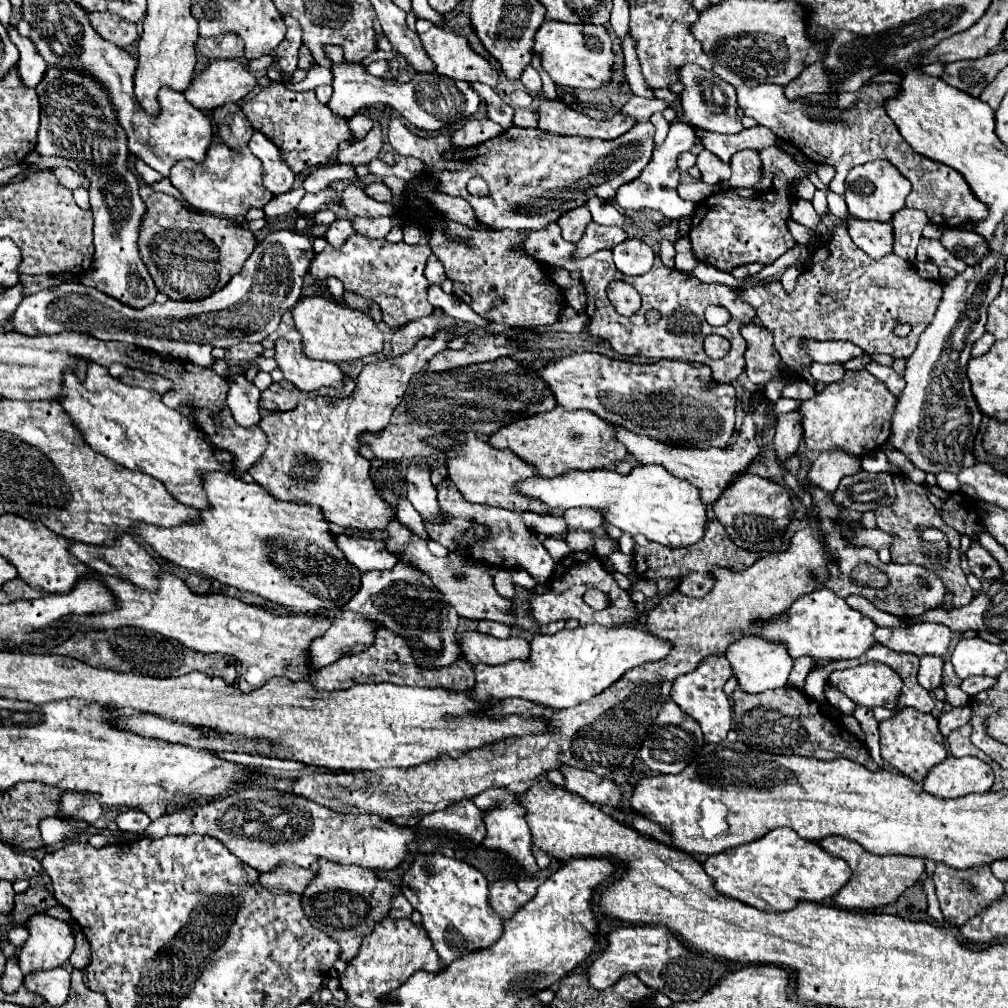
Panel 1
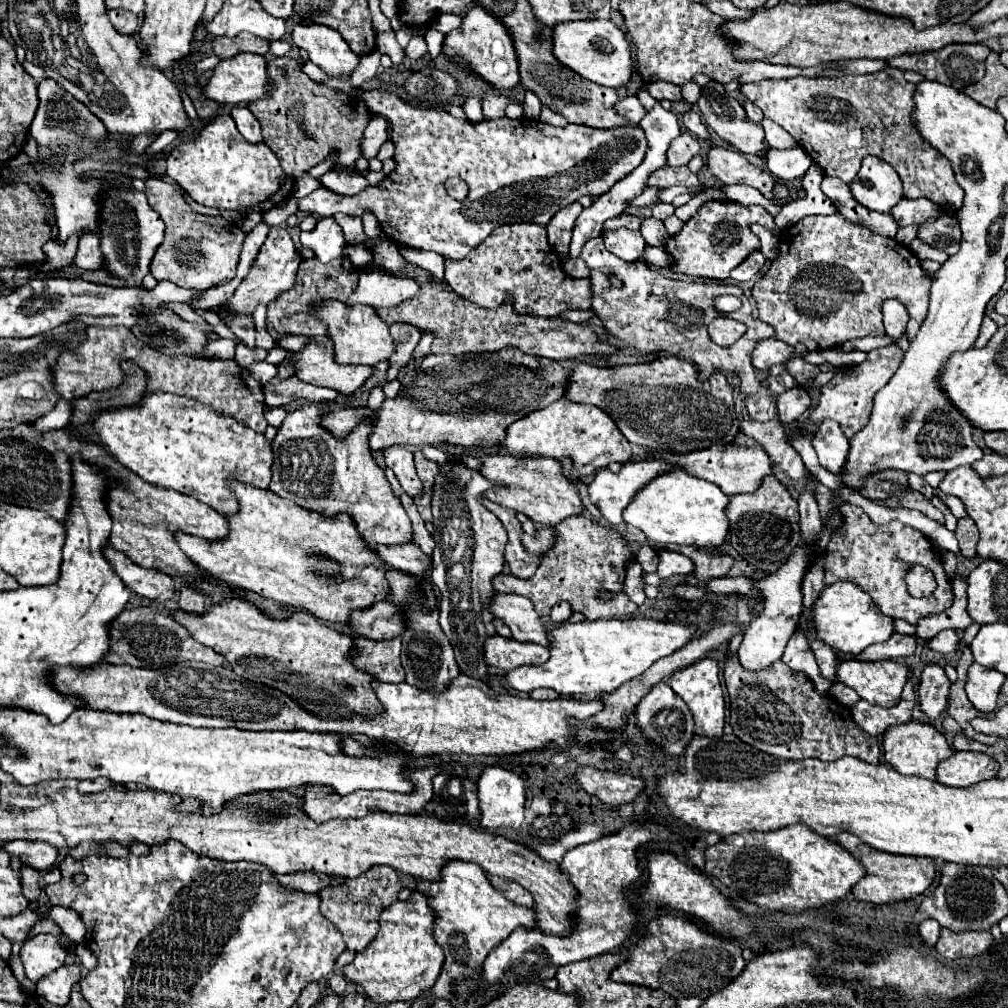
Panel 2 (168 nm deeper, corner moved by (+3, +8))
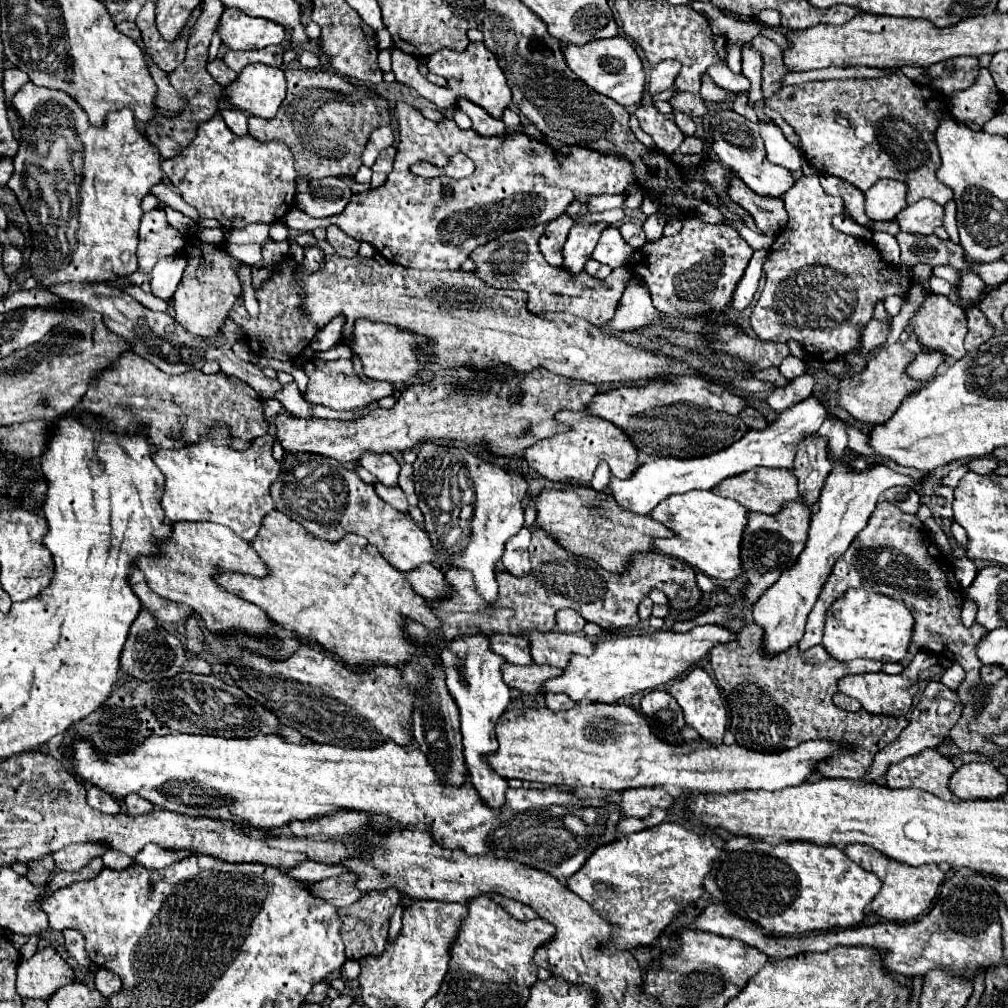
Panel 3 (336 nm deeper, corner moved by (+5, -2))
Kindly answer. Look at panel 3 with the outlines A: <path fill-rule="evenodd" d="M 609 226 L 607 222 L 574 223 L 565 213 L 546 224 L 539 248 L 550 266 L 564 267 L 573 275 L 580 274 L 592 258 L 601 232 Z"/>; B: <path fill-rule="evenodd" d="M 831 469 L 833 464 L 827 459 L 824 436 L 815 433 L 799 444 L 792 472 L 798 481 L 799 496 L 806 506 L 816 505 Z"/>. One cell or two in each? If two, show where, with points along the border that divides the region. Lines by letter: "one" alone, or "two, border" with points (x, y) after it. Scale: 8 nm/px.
A: two, border (574, 223), (568, 229), (562, 248), (564, 266)
B: one

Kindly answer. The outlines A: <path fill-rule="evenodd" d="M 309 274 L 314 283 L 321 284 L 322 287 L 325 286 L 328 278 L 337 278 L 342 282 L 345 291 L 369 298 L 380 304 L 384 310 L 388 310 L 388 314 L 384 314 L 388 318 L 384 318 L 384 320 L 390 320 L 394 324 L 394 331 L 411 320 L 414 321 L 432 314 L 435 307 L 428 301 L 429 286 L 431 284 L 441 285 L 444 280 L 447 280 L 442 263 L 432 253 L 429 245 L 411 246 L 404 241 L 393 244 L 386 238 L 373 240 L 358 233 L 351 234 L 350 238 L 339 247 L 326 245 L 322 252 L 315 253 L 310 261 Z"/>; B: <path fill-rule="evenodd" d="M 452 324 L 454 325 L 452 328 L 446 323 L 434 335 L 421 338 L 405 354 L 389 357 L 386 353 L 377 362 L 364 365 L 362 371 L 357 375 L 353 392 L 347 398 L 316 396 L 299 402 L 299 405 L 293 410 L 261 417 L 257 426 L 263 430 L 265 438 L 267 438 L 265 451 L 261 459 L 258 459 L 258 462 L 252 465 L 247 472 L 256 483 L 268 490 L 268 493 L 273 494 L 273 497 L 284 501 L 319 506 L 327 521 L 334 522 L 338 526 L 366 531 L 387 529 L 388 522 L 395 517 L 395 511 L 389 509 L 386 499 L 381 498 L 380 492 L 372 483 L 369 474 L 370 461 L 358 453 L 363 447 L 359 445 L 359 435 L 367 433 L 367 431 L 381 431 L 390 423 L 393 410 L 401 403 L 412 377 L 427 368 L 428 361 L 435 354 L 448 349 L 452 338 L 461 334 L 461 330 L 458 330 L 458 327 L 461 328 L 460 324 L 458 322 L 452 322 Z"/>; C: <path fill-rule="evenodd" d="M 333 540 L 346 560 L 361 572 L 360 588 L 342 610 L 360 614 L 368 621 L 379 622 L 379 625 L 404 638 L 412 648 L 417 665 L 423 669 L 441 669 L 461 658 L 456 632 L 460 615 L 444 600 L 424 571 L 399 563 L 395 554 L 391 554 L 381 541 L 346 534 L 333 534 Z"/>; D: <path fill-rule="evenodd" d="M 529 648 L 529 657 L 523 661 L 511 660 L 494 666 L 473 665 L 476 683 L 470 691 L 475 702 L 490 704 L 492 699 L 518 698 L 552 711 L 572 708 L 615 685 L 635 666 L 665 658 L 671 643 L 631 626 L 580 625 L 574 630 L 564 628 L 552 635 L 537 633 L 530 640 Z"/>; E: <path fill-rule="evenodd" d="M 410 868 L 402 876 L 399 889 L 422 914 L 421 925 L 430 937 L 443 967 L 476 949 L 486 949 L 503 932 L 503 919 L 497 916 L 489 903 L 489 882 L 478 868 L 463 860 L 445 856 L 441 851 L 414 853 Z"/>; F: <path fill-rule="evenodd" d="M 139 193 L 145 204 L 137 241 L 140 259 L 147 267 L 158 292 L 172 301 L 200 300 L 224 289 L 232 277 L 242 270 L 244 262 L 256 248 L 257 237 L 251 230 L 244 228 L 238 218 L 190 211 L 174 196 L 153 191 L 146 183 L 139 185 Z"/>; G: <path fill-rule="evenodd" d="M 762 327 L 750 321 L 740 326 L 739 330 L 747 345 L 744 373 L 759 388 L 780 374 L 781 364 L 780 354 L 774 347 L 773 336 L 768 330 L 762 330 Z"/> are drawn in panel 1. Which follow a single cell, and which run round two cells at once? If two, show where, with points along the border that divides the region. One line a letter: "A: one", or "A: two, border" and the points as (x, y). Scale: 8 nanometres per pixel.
A: two, border (432, 254), (425, 261), (424, 268), (425, 277), (430, 284)
B: one
C: two, border (398, 562), (388, 570), (373, 569), (361, 573)
D: one
E: one
F: one
G: one

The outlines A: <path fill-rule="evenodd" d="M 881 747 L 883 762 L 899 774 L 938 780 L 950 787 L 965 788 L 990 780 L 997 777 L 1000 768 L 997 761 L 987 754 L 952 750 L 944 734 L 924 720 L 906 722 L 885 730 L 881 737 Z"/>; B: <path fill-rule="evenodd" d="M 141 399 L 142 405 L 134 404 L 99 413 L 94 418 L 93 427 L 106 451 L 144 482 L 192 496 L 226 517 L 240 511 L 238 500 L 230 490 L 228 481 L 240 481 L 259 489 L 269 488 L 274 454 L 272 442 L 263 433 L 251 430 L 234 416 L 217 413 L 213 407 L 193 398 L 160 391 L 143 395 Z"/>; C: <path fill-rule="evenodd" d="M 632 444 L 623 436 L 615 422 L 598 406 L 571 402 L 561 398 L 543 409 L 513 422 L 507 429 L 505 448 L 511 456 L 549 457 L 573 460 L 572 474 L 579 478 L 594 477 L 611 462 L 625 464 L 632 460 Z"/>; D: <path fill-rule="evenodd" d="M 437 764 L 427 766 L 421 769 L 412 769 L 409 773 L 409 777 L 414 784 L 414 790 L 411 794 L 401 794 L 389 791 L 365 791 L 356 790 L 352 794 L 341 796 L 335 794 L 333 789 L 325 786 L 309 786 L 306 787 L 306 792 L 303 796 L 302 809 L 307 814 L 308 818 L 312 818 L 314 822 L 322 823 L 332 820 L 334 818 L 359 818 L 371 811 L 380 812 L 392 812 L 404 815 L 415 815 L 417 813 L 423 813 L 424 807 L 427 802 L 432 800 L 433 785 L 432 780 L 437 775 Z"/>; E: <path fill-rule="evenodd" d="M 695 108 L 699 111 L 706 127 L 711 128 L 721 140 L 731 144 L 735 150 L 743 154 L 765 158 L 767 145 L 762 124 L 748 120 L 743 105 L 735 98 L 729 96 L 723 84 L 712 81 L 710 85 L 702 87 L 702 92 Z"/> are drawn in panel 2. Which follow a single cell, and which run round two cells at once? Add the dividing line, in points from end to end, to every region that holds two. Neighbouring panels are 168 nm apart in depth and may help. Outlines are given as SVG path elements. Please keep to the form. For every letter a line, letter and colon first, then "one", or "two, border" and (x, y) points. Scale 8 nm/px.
A: two, border (954, 752), (936, 767), (936, 779)
B: one
C: one
D: one
E: one

